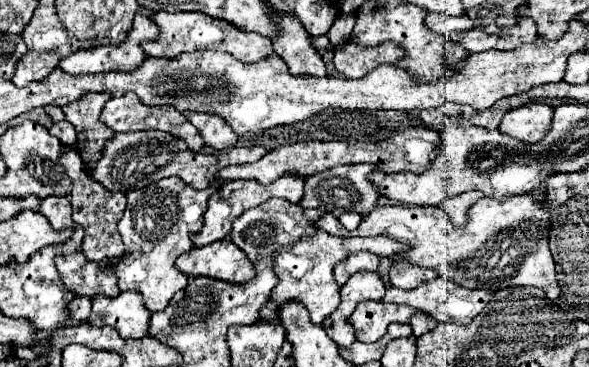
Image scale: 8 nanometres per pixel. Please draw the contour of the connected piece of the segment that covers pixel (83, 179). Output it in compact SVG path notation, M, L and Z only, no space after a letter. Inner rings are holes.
M63 147L63 155L61 155L61 163L67 169L67 175L73 181L73 189L71 189L71 205L73 205L73 221L77 225L83 227L85 237L83 237L83 253L87 259L91 261L103 261L107 257L117 257L125 251L121 235L117 231L117 223L123 217L125 211L125 195L123 193L111 193L107 191L103 185L93 183L93 179L83 171L83 163L81 157L75 149Z

